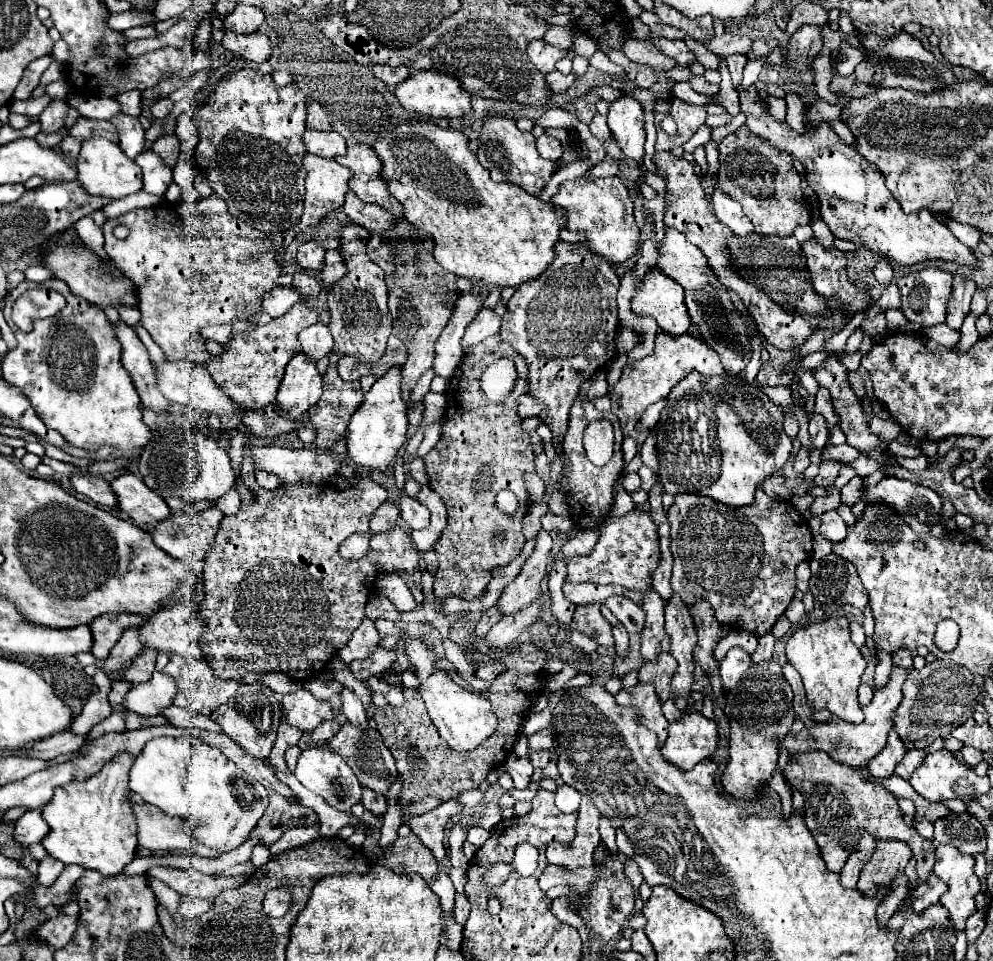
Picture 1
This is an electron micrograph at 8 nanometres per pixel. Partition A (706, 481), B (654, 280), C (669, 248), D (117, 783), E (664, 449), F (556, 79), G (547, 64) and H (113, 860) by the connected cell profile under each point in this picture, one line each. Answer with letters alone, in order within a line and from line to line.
A E
B
C
D H
F
G

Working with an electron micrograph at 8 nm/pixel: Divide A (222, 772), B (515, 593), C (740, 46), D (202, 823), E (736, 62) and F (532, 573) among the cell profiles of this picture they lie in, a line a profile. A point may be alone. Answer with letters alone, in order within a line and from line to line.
A D
B F
C
E

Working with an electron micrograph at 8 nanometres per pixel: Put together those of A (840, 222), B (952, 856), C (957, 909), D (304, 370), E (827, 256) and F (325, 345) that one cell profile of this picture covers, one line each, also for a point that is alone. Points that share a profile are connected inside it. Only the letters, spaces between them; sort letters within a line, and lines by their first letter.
A
B C
D
E
F

